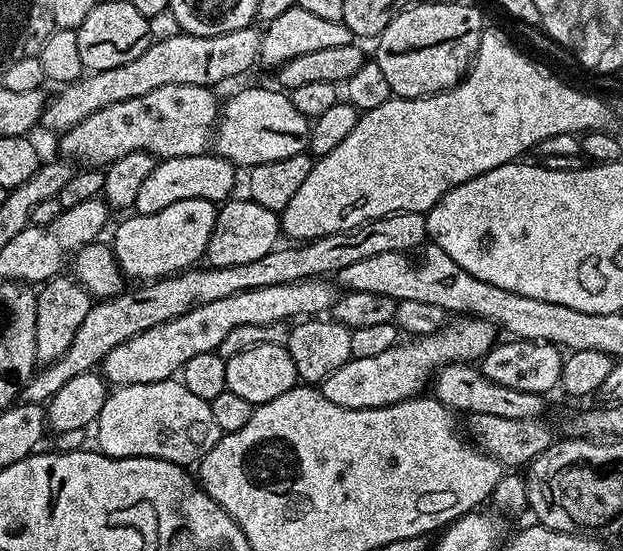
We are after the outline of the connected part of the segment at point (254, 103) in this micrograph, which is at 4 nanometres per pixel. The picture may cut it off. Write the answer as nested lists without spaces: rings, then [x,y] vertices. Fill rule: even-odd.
[[[272,88],[241,89],[226,105],[224,102],[220,106],[211,142],[217,156],[227,158],[238,167],[252,167],[259,163],[275,163],[275,159],[291,159],[291,155],[308,150],[310,118],[295,111],[288,92]]]

